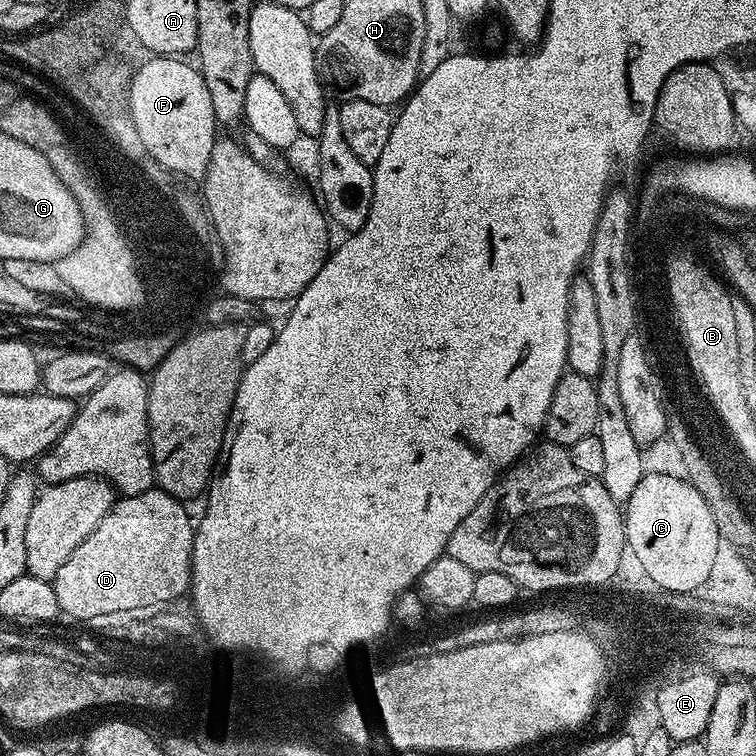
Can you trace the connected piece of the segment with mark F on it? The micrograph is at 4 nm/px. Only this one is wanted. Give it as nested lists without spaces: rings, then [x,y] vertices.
[[[153,55],[148,58],[141,67],[135,69],[137,78],[133,91],[133,107],[135,109],[136,122],[139,124],[139,137],[146,146],[146,150],[160,163],[165,170],[180,178],[199,181],[208,171],[210,154],[214,150],[218,139],[218,123],[214,114],[214,105],[210,93],[206,88],[206,82],[200,76],[195,67],[187,64],[187,59],[175,56]]]

